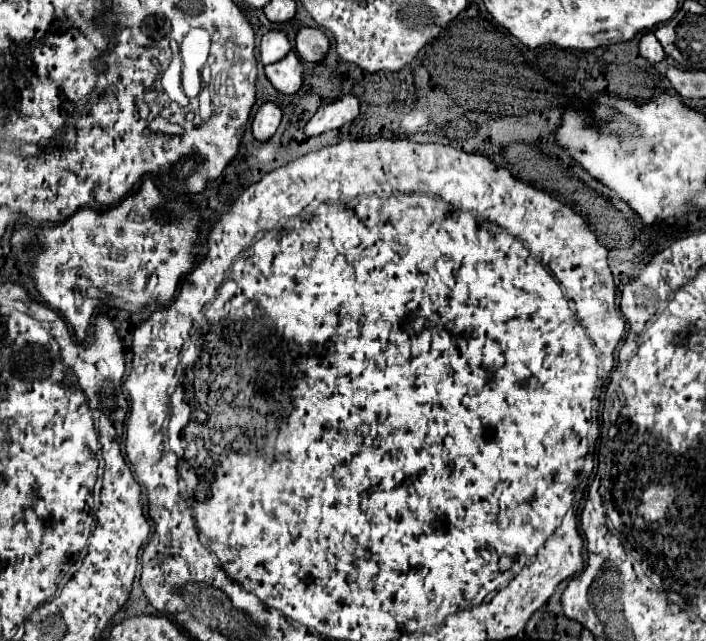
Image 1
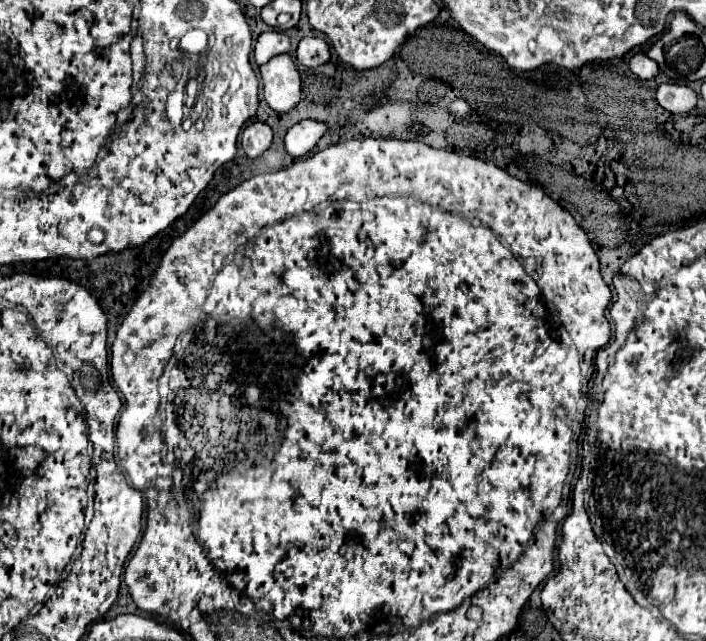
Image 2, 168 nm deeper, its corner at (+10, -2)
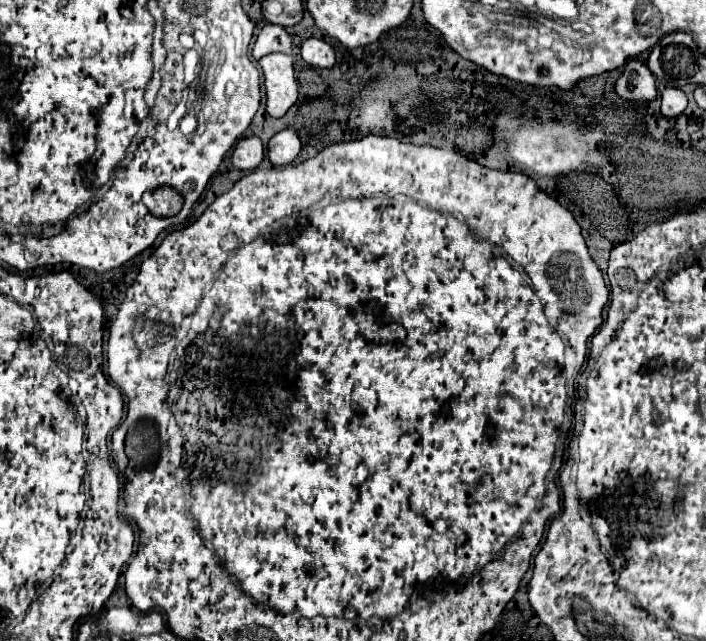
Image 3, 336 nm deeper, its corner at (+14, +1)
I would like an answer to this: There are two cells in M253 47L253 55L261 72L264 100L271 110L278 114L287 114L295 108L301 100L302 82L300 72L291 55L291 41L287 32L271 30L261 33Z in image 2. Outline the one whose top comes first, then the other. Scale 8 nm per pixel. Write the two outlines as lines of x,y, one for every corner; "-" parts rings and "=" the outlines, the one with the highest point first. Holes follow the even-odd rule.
271,30
261,33
253,47
253,55
257,66
267,63
276,55
288,54
291,51
291,41
287,32
=
276,55
259,69
267,105
278,114
291,112
302,96
300,72
292,56

